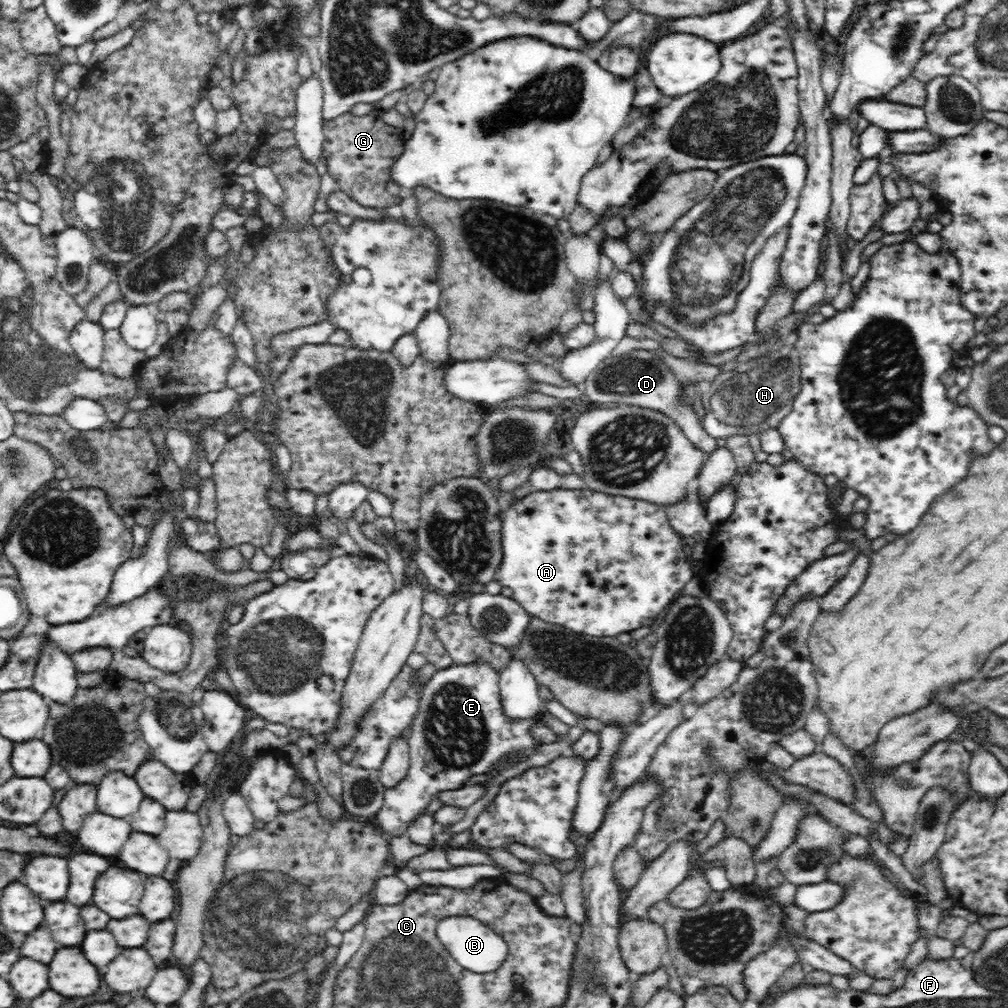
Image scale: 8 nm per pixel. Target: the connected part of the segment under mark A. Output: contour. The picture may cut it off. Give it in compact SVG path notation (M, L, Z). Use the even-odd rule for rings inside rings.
M557 489L545 491L533 491L523 498L514 499L512 506L505 512L500 512L502 519L502 564L498 566L495 574L497 580L516 602L519 602L526 613L531 617L540 618L543 622L564 626L574 633L586 634L592 637L616 637L617 634L630 633L641 627L650 627L656 622L656 618L678 598L687 582L694 576L692 564L686 557L689 553L688 546L682 546L684 538L673 528L666 514L665 505L653 505L648 501L626 498L595 490L586 489Z

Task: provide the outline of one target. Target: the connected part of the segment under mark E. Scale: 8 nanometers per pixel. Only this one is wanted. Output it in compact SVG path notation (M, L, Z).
M472 663L464 665L454 664L451 667L438 670L426 683L426 688L423 690L423 697L420 698L419 702L419 713L416 714L415 720L412 722L411 737L407 739L410 746L410 763L407 775L400 780L394 788L387 789L384 804L374 816L377 824L387 835L400 837L402 834L407 834L407 825L414 821L416 817L424 813L424 810L429 805L432 798L436 797L436 794L439 792L445 790L458 791L462 786L466 786L465 782L470 776L474 776L474 774L486 774L490 769L493 769L498 765L504 765L504 762L508 762L508 760L515 760L515 764L517 764L534 753L536 744L532 739L532 735L530 735L530 729L538 720L541 720L541 714L538 712L535 716L532 716L532 718L520 718L519 721L509 722L509 718L505 716L501 709L499 682L500 672L496 672L488 663Z

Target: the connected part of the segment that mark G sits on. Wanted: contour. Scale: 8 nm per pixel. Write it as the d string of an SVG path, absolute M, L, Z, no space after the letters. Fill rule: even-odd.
M374 108L364 116L356 116L347 111L336 118L325 120L323 132L323 157L328 173L342 192L366 208L386 209L401 203L401 186L389 177L389 168L400 155L402 132L398 127L392 128L382 120L379 108Z

